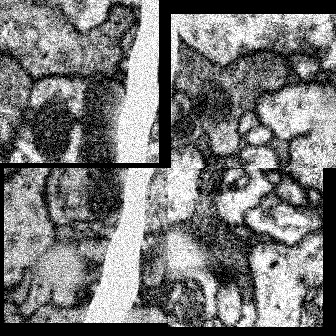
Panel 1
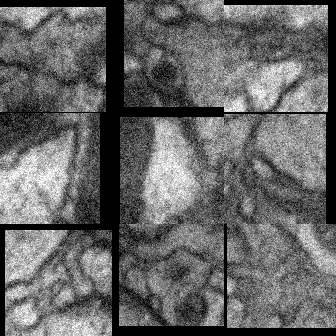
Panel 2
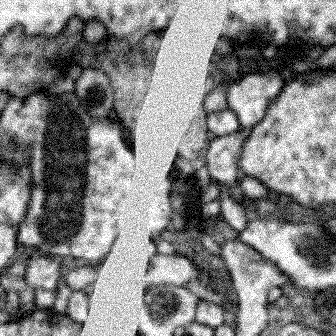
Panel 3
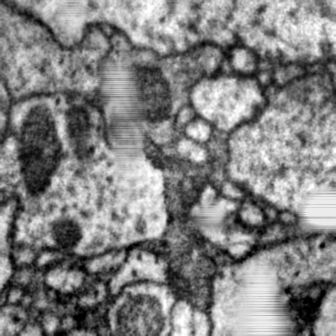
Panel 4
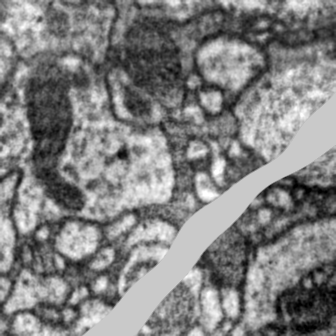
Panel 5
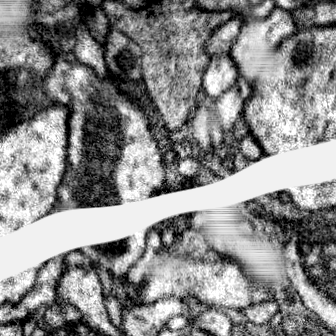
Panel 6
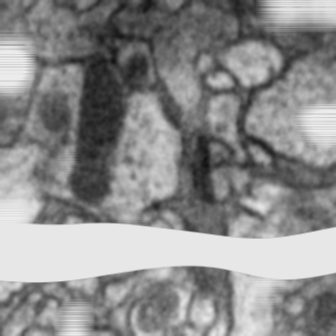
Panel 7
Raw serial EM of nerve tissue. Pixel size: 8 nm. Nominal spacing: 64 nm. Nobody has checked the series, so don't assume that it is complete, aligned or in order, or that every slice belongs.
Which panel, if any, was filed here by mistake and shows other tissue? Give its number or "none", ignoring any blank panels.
none

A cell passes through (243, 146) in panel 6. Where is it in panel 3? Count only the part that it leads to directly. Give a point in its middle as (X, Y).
(254, 191)

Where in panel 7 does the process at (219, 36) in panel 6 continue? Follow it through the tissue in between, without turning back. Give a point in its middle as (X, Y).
(207, 62)

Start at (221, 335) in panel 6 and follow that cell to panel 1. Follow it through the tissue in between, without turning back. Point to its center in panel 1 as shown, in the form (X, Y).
(229, 300)

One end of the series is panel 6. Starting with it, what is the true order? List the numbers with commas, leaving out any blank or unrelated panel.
6, 2, 3, 7, 1, 4, 5

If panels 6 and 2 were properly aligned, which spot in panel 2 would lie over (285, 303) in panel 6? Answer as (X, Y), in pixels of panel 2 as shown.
(295, 265)

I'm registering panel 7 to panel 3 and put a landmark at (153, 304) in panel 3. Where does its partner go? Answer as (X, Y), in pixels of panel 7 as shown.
(146, 308)

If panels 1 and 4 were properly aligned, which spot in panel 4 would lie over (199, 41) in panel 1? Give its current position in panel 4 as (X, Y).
(138, 37)

